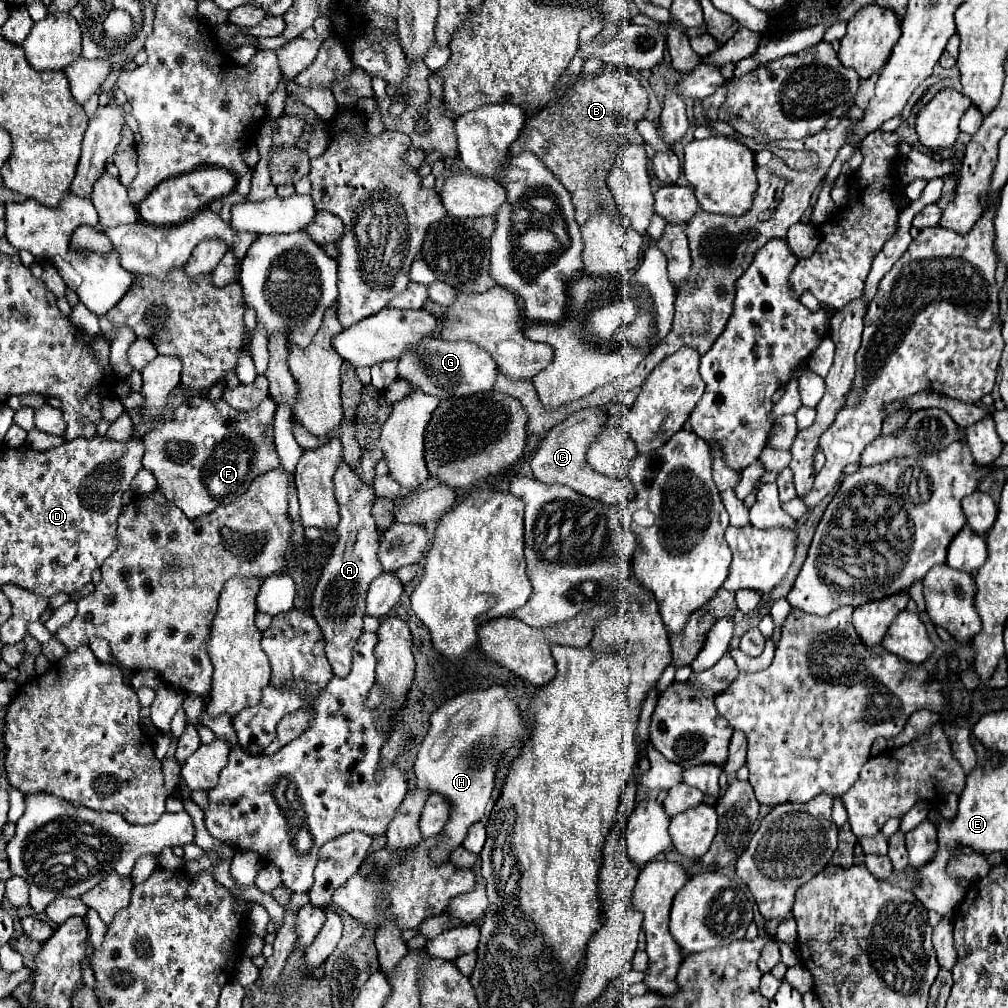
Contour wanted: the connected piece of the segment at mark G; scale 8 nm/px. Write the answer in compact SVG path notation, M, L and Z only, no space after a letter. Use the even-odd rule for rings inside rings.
M439 335L423 337L413 349L405 351L399 357L399 377L409 381L413 387L421 389L423 393L435 395L439 399L449 397L465 397L473 393L491 391L495 377L497 377L497 365L485 349L471 341L443 341Z

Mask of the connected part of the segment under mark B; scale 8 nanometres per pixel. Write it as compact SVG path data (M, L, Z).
M615 69L595 77L575 81L567 95L555 105L539 111L533 119L527 119L519 139L511 145L511 155L521 151L535 153L547 169L567 187L573 197L577 223L583 225L593 213L615 211L613 195L605 185L605 177L611 169L621 141L641 141L635 123L643 119L647 111L647 91L631 73Z

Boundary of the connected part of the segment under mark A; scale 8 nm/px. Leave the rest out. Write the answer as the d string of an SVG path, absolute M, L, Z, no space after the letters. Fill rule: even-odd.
M341 461L335 477L335 499L339 503L341 521L335 529L339 541L333 547L327 565L321 571L321 579L311 597L311 613L325 637L325 655L329 659L331 671L335 677L347 677L351 671L351 653L357 639L363 633L363 617L365 617L365 599L367 589L373 579L383 573L383 567L377 559L379 549L379 533L375 521L371 517L373 507L373 489L363 485L349 465Z

